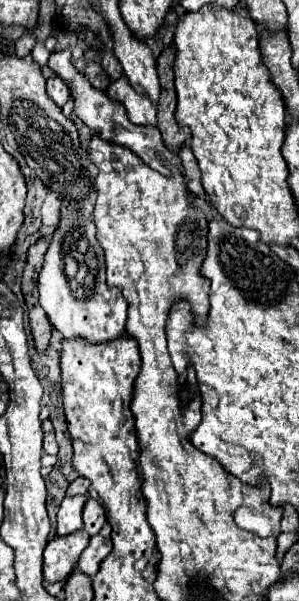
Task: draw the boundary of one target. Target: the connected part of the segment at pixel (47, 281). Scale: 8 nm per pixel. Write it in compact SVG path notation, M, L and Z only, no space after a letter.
M61 199L61 219L51 235L37 287L41 307L45 309L51 325L63 337L83 337L91 343L101 343L117 339L125 333L125 297L121 295L121 289L107 287L105 259L103 249L95 237L93 215L77 201Z

